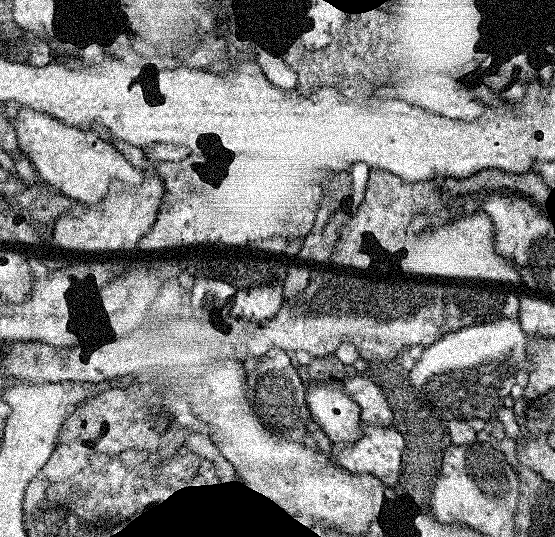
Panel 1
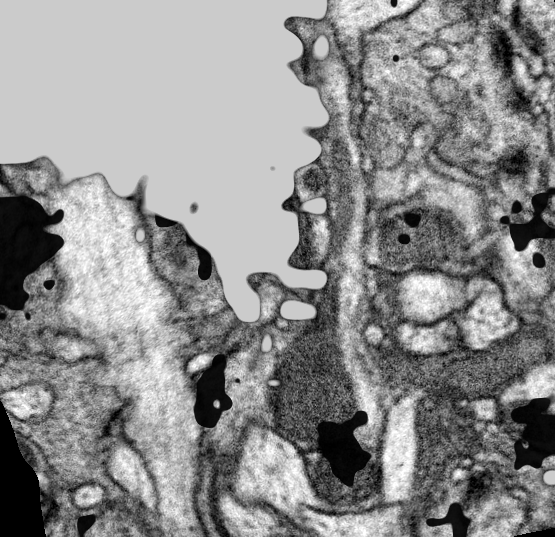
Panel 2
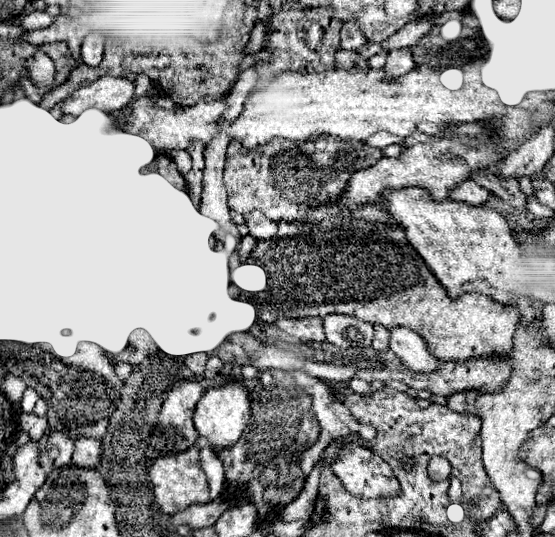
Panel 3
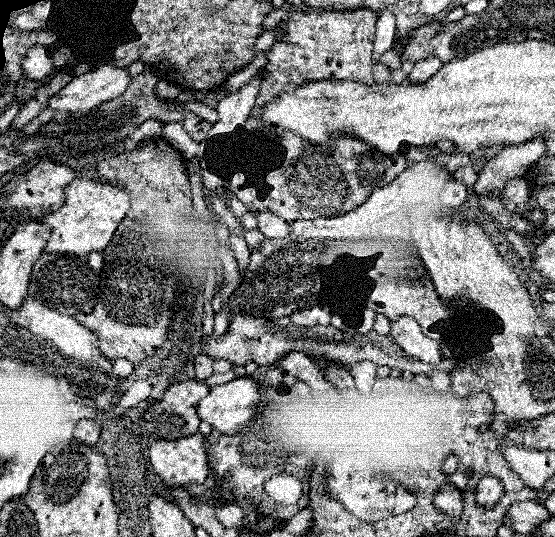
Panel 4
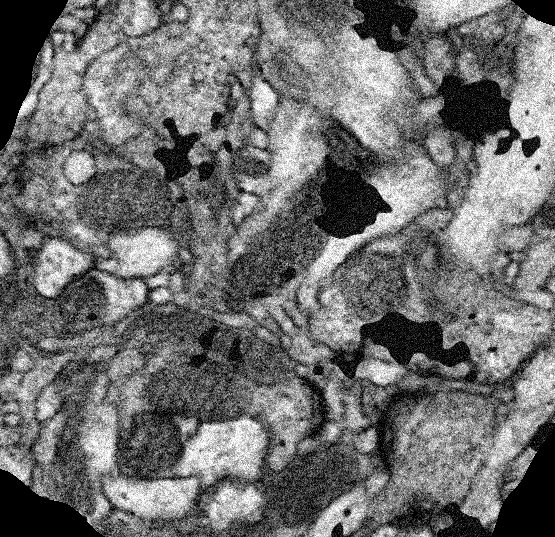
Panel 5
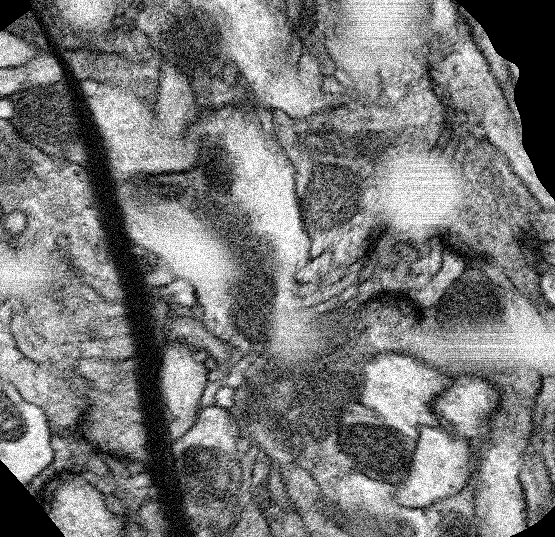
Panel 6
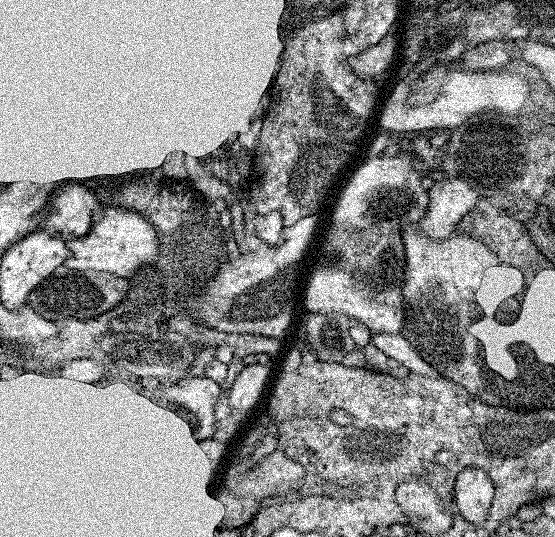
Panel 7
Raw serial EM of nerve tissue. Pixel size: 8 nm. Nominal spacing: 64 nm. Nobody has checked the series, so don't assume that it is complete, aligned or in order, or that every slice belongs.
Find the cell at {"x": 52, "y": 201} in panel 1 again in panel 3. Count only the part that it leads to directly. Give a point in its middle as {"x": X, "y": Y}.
{"x": 470, "y": 194}

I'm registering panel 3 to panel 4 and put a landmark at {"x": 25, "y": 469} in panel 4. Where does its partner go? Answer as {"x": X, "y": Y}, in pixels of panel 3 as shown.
{"x": 20, "y": 502}

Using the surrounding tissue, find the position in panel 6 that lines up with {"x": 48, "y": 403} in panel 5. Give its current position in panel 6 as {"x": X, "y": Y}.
{"x": 288, "y": 526}

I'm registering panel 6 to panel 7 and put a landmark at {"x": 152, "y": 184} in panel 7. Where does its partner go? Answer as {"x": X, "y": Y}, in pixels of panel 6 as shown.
{"x": 426, "y": 324}

